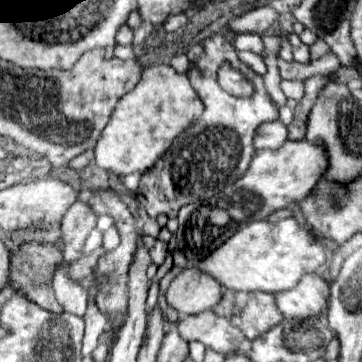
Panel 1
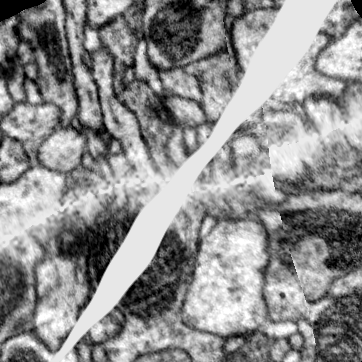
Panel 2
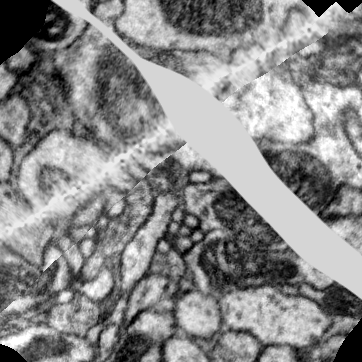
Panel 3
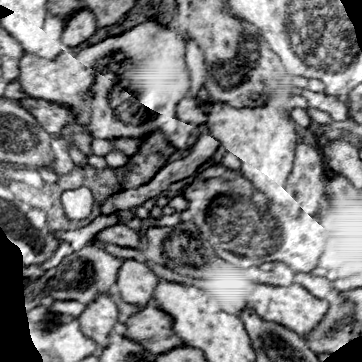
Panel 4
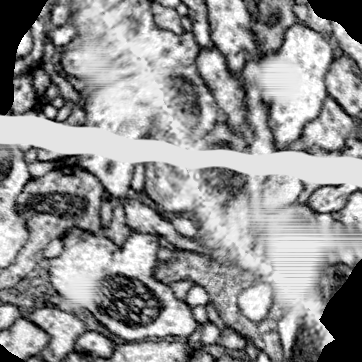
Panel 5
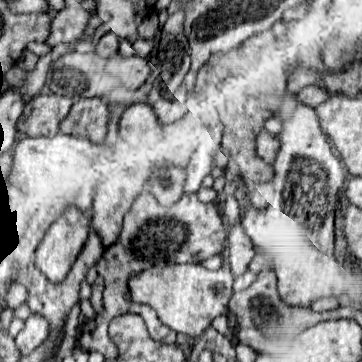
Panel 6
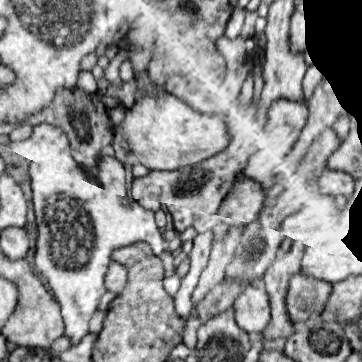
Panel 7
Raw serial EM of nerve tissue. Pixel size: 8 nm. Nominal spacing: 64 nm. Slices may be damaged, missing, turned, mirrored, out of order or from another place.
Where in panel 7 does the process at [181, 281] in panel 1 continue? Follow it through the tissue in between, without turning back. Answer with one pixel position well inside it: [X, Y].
[253, 314]

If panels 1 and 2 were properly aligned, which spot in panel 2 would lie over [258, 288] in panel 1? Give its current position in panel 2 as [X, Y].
[17, 176]

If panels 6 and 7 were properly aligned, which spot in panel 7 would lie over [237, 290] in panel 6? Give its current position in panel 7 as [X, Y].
[106, 147]

